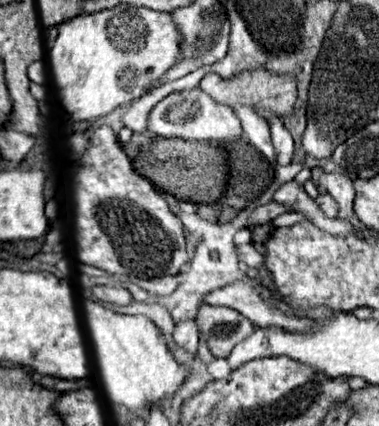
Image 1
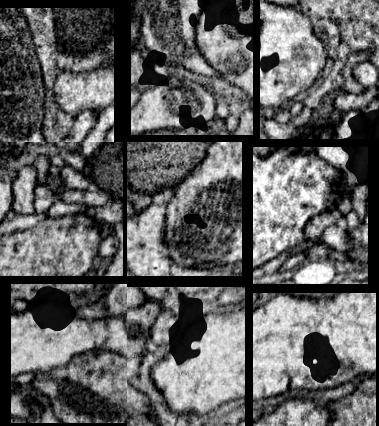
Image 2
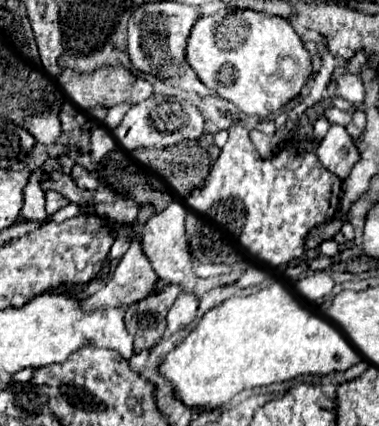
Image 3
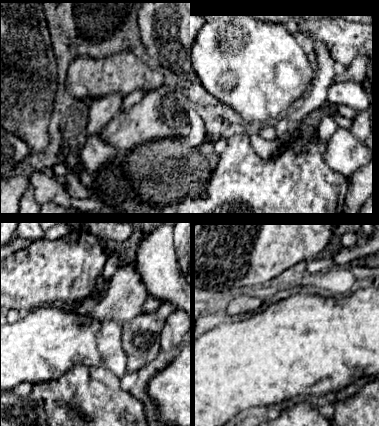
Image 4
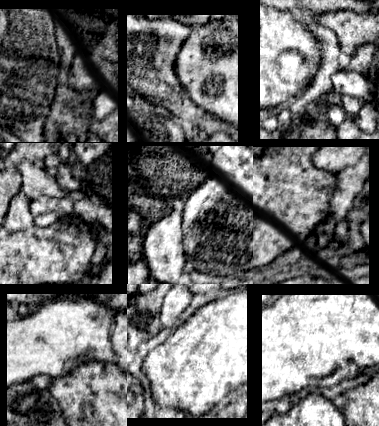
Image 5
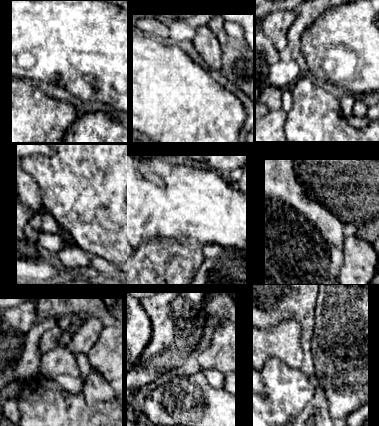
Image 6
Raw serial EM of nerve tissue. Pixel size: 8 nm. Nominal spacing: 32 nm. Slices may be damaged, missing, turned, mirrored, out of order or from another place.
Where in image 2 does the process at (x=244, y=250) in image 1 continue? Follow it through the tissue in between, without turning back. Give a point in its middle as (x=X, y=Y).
(x=109, y=246)

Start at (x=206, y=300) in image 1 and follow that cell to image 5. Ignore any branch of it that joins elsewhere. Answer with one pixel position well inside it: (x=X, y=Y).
(x=132, y=280)

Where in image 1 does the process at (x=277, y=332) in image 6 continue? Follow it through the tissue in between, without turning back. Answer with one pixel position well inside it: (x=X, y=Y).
(x=270, y=97)

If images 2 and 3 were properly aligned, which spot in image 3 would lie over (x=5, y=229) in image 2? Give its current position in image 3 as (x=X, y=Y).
(x=15, y=231)

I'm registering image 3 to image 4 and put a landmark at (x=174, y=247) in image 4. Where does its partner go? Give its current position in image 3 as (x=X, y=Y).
(x=184, y=226)

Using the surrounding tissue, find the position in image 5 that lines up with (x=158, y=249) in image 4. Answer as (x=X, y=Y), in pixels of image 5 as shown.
(x=165, y=237)

